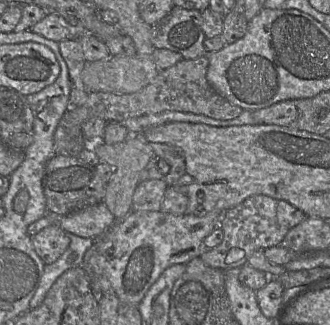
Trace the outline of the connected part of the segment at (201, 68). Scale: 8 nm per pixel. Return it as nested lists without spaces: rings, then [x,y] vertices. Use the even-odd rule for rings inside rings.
[[[208,54],[196,59],[182,59],[175,65],[159,71],[146,87],[131,94],[91,92],[86,106],[89,117],[96,116],[109,122],[121,122],[128,118],[140,117],[165,111],[191,112],[217,120],[229,120],[239,116],[243,108],[230,103],[209,84],[206,78]]]

